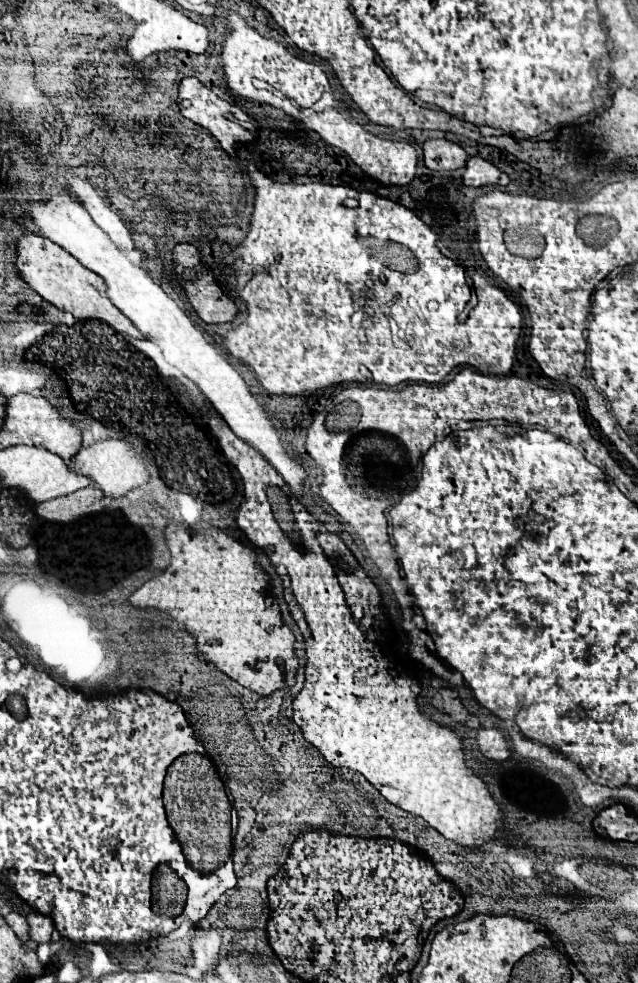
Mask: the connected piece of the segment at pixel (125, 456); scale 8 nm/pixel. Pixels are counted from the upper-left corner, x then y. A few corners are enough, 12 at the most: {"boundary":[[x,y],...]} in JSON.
{"boundary":[[128,440],[82,448],[70,470],[90,476],[110,498],[148,482]]}

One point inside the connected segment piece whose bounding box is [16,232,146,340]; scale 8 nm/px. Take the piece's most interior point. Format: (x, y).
(57, 276)

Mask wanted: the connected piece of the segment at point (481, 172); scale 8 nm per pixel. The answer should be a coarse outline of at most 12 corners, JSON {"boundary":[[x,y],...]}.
{"boundary":[[476,156],[466,162],[466,186],[508,186],[510,178]]}

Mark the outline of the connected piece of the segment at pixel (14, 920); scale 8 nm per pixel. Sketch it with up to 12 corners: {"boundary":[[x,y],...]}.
{"boundary":[[10,912],[8,926],[22,942],[30,938],[28,922],[22,914]]}

